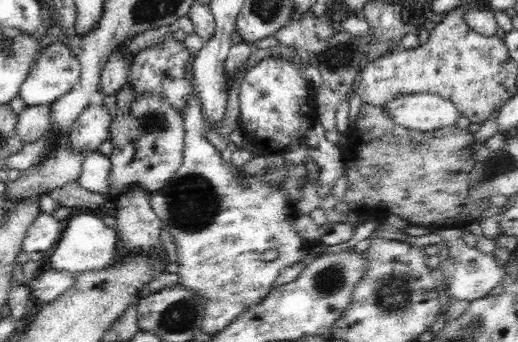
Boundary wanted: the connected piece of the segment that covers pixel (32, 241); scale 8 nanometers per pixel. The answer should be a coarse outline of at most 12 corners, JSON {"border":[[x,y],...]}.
{"border":[[39,213],[22,244],[30,260],[45,262],[65,221]]}

